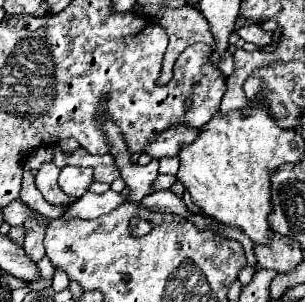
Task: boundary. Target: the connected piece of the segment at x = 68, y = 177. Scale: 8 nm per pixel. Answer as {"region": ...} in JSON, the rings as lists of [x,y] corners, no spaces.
{"region":[[[67,165],[61,169],[61,175],[59,175],[59,187],[67,195],[77,199],[87,191],[91,181],[93,181],[93,173],[91,173],[91,169],[85,169],[85,167]]]}

